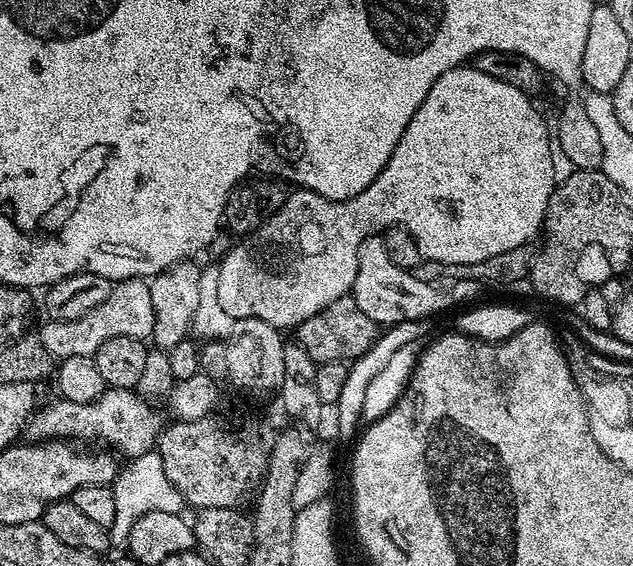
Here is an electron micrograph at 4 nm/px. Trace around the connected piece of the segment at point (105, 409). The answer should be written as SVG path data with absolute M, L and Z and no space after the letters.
M111 386L105 387L99 400L91 400L89 404L56 398L53 404L46 405L44 409L41 407L27 421L26 432L29 432L32 435L29 437L36 442L101 440L102 443L109 444L104 445L109 449L117 448L112 450L121 457L124 455L135 458L153 451L158 444L158 428L152 425L152 412L147 403L149 404L149 401L139 391Z

